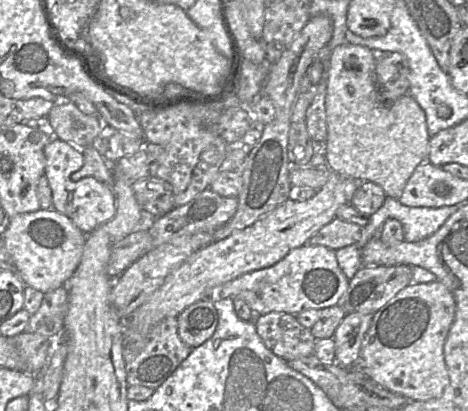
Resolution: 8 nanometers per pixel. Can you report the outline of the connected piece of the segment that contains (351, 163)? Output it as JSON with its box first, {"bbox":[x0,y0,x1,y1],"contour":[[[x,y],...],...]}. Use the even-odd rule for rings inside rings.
{"bbox":[324,42,431,199],"contour":[[[347,42],[331,51],[325,99],[327,140],[324,143],[324,155],[326,166],[331,171],[356,181],[375,182],[387,196],[399,199],[417,166],[427,162],[431,136],[426,114],[415,98],[407,94],[391,103],[379,98],[375,79],[376,63],[372,50],[366,46]]]}

